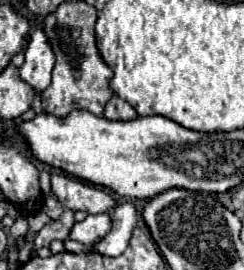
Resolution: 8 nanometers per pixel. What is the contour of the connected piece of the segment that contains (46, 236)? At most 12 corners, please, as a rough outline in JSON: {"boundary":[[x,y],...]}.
{"boundary":[[64,210],[60,218],[46,224],[34,240],[34,250],[66,240],[74,212]]}

